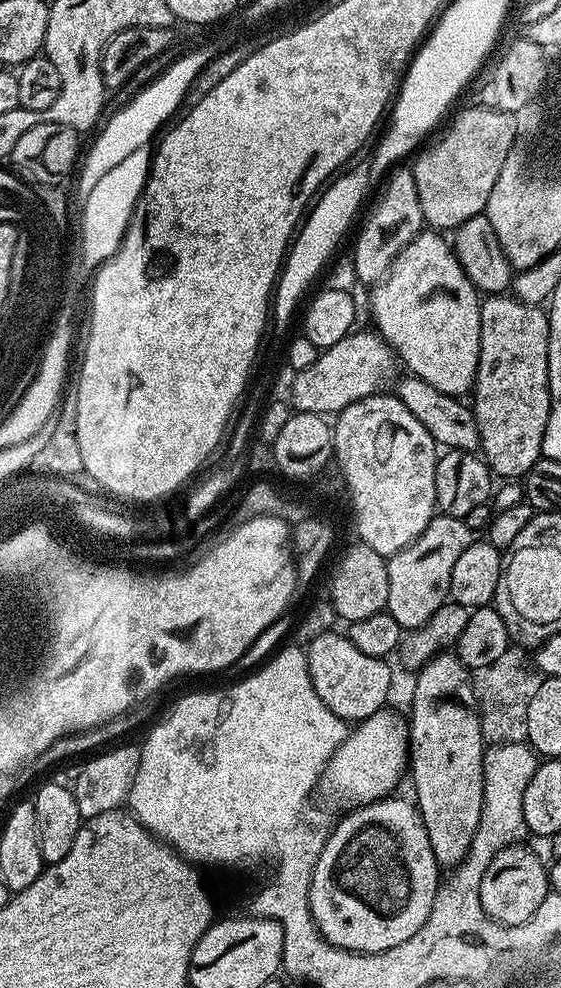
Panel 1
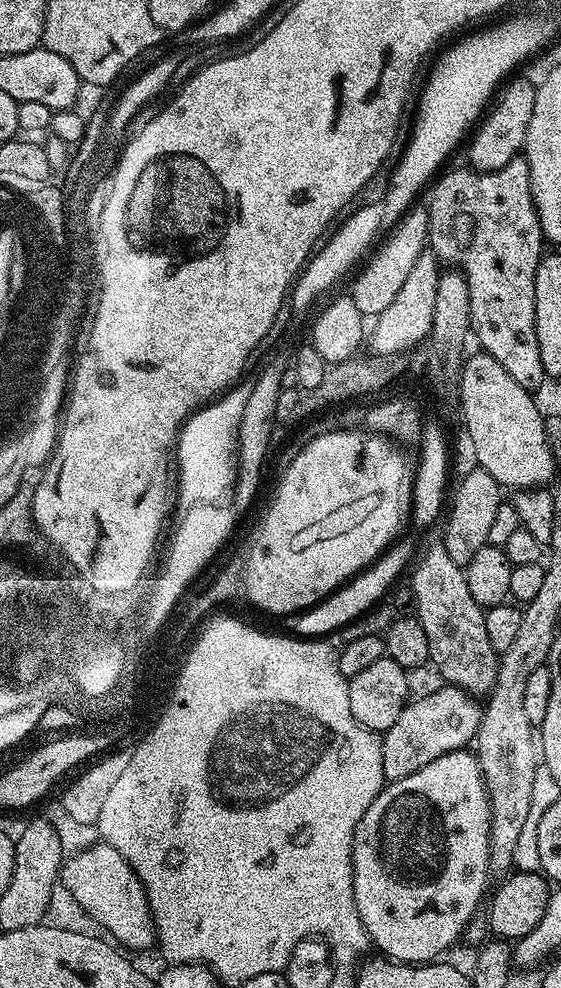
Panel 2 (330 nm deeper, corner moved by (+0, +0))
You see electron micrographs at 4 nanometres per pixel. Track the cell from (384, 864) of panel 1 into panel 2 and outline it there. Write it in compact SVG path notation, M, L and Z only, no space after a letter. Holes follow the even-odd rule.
M461 750L451 752L442 758L434 758L426 766L414 770L401 780L385 783L383 790L370 802L370 810L362 814L362 822L354 830L354 842L352 843L352 877L354 878L354 902L358 906L358 914L362 918L362 926L368 932L369 941L381 948L383 955L393 962L401 964L415 964L417 966L435 961L456 939L465 935L469 921L477 915L480 899L489 891L488 876L490 877L490 865L488 863L488 835L490 834L490 800L488 791L484 785L484 776L480 773L480 767L475 755L471 751Z

